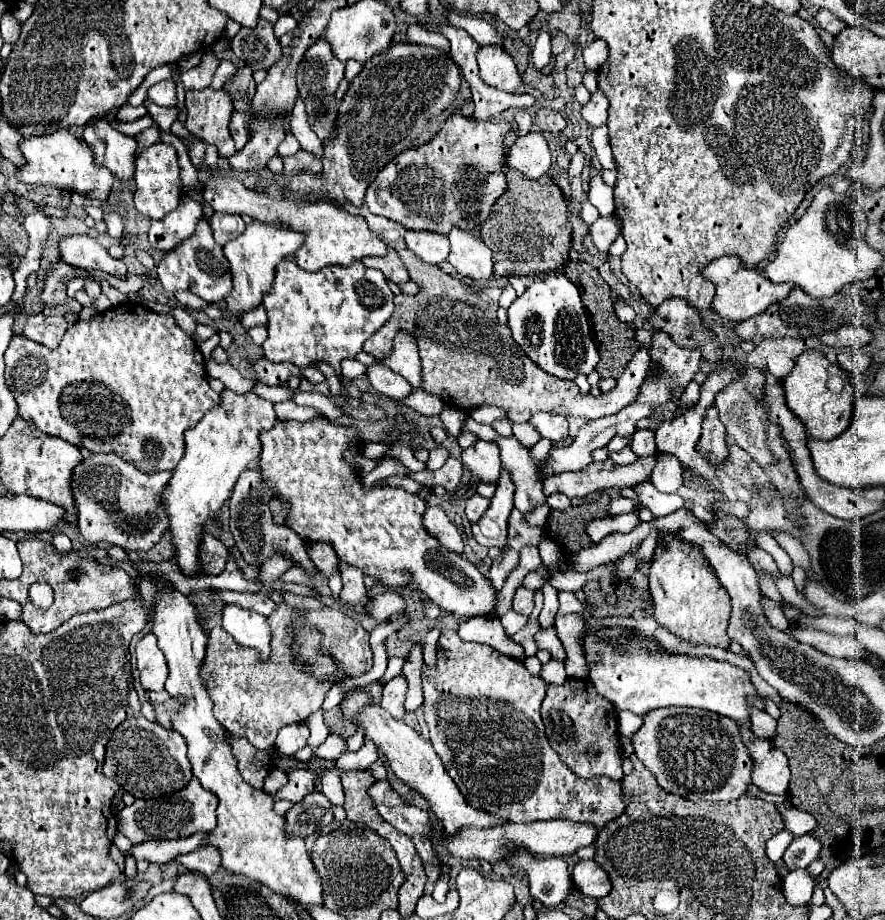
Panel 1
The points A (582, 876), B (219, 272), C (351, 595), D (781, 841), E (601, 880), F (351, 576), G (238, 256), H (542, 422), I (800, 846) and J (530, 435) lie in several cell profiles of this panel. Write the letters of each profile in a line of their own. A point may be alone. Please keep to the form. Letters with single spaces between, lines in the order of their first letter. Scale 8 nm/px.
A E
B
C F
D
G
H
I
J

